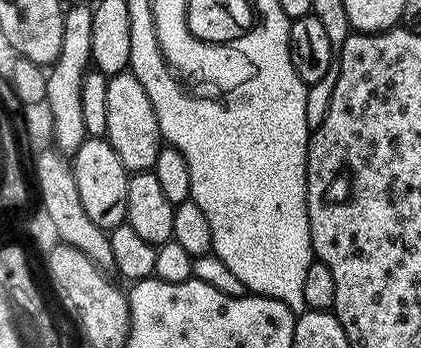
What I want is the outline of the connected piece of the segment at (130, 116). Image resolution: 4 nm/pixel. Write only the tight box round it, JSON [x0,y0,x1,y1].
[104,71,163,174]

